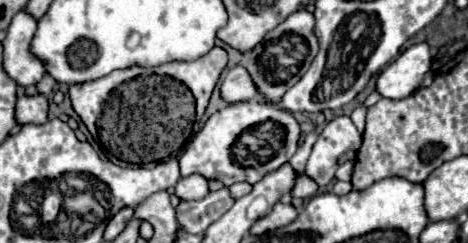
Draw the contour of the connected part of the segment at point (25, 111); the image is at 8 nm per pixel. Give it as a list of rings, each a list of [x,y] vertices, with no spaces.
[[[41,94],[21,96],[17,100],[17,122],[19,124],[43,124],[47,122],[49,102]]]

